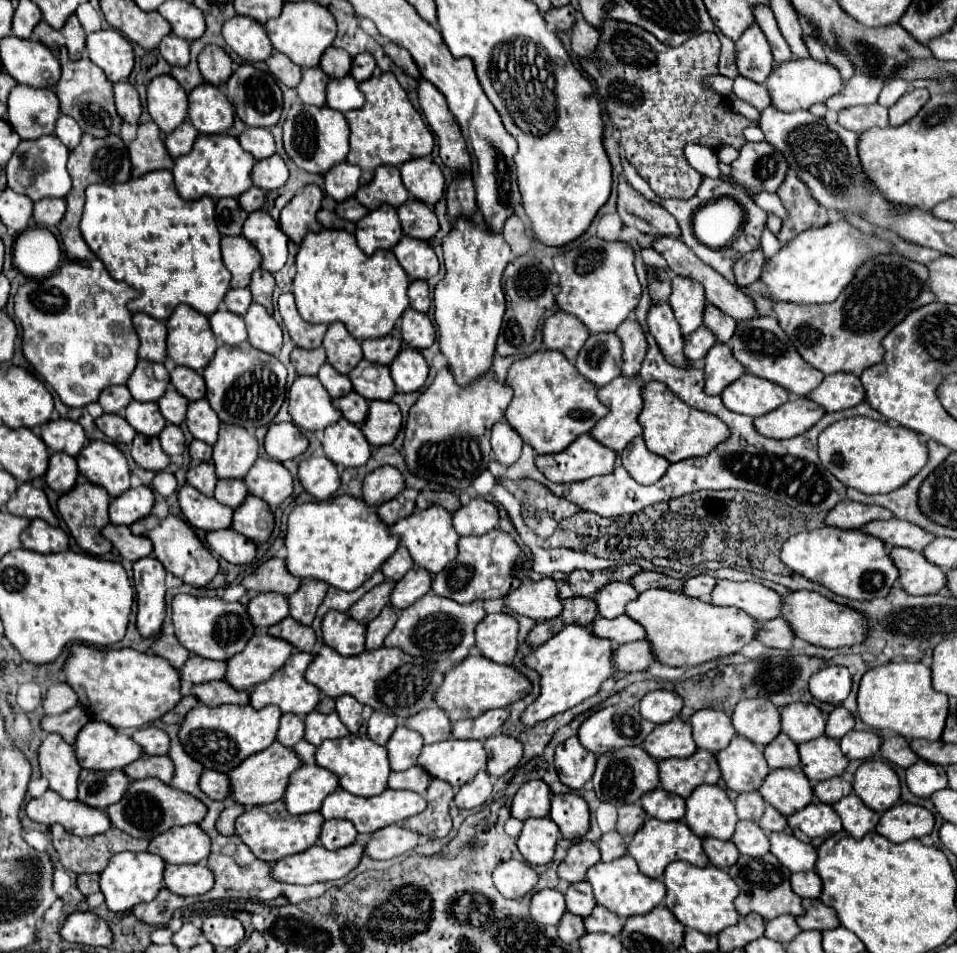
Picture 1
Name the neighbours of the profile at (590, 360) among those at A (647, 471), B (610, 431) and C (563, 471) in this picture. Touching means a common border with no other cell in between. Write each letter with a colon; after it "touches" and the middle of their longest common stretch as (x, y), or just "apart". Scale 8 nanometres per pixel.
A: apart
B: touches (610, 381)
C: apart

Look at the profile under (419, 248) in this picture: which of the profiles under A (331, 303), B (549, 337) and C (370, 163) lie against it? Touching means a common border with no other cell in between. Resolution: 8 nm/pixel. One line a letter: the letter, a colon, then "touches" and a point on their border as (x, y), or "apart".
A: touches (400, 265)
B: apart
C: apart

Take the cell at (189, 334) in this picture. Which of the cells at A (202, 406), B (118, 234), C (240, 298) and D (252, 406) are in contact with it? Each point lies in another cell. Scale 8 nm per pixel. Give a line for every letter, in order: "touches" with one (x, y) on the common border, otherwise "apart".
A: apart
B: touches (188, 306)
C: apart
D: touches (211, 359)

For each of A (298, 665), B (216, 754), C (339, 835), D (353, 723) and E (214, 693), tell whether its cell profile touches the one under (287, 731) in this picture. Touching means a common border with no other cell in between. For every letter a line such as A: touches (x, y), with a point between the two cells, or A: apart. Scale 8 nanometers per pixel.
A: touches (294, 714)
B: touches (278, 726)
C: apart
D: apart
E: apart

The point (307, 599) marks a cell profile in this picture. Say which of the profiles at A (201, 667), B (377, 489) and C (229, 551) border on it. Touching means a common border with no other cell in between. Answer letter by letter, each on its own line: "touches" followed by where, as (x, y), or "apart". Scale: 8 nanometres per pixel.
A: apart
B: apart
C: apart

